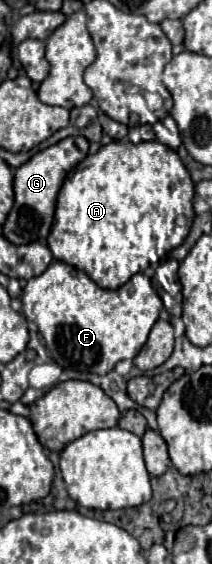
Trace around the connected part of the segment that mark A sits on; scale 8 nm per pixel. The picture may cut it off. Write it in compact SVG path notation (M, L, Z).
M121 140L121 142L111 142L107 146L101 146L93 156L87 156L83 162L79 162L71 172L69 176L65 178L59 194L57 194L57 208L55 208L55 222L53 222L53 228L47 236L47 246L51 248L53 256L59 260L59 262L65 262L73 268L79 268L83 270L97 286L101 288L109 288L109 290L117 290L119 286L123 286L131 276L143 272L147 266L151 266L160 262L160 260L171 252L171 248L177 248L185 236L189 234L189 228L191 228L191 222L193 222L193 206L191 206L191 200L193 200L193 194L195 194L195 186L191 182L191 176L187 172L187 168L183 166L183 162L179 160L177 152L169 150L165 144L161 142L141 142L141 144L131 144L127 140Z

